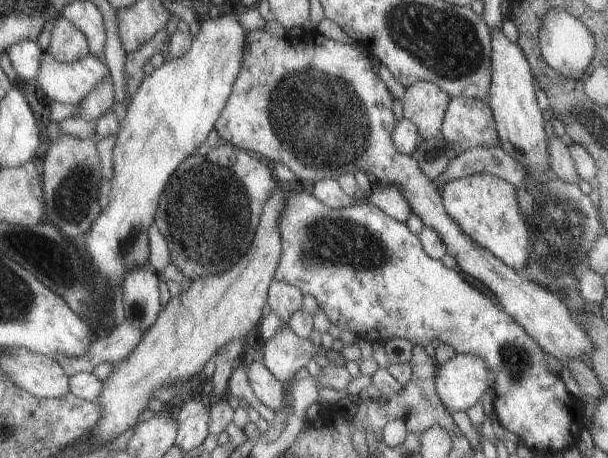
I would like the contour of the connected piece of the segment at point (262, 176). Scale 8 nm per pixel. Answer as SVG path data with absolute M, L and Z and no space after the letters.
M219 141L206 155L191 155L183 163L163 192L162 202L154 223L159 225L163 235L169 239L172 259L190 282L207 275L222 274L249 249L258 227L259 213L263 203L279 185L271 166L264 159L251 157L244 149L237 149L225 141Z

